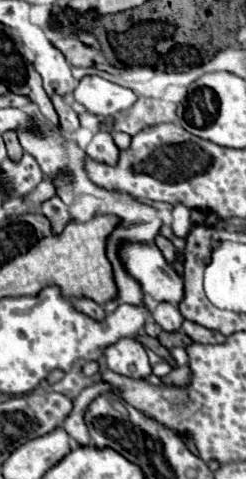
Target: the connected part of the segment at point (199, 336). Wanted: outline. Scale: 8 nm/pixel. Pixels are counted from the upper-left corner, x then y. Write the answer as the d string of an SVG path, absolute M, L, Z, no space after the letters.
M185 321L181 329L195 341L195 343L225 343L225 337L219 331L211 331L207 327L201 327L197 323Z

